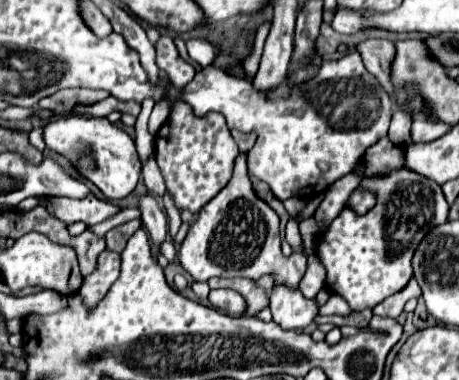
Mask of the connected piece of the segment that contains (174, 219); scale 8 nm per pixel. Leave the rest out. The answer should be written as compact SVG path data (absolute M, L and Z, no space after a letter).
M168 206L168 208L166 208L166 214L168 214L169 220L169 233L172 239L174 239L174 237L178 233L180 224L182 224L182 220L180 220L180 214L178 214L178 210L176 210L174 206Z

